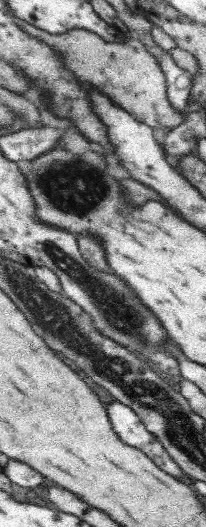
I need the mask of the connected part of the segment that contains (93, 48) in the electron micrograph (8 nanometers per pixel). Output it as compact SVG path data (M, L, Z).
M17 18L16 22L31 37L39 37L47 45L51 45L57 53L61 53L65 65L79 79L90 82L94 87L99 87L102 92L111 96L119 106L130 111L140 122L157 129L173 128L183 123L185 116L174 107L169 98L168 81L162 65L139 38L125 38L124 41L115 43L107 41L98 33L88 29L74 29L63 34L52 34L23 21L21 18Z

